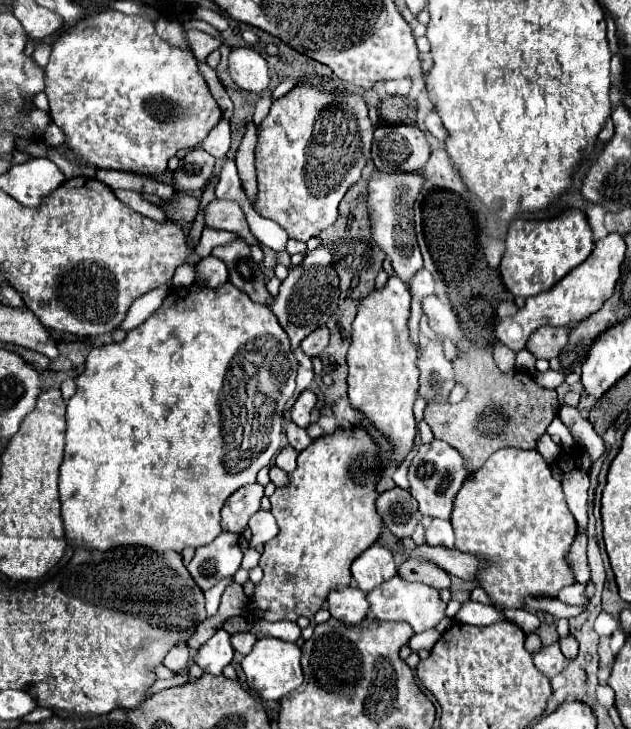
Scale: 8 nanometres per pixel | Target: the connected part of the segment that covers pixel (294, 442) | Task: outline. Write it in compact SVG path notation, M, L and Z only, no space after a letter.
M285 421L285 423L283 423L283 431L285 431L287 439L289 439L289 445L295 447L297 451L303 451L303 449L311 443L307 431L301 429L301 427L297 427L293 421Z

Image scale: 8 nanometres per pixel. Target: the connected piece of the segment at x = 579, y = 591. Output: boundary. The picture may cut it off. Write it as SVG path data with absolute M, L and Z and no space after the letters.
M573 583L571 587L563 587L563 591L559 591L557 599L567 603L567 605L585 605L587 603L587 599L585 599L585 585Z

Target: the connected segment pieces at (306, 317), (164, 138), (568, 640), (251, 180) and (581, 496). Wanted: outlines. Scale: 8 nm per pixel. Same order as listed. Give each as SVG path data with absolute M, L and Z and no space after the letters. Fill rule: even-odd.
M317 247L315 251L305 255L301 265L289 267L289 275L281 283L279 295L275 297L271 311L277 315L281 327L285 329L293 351L311 331L327 323L327 319L337 311L337 299L339 299L339 277L331 265L329 249Z
M109 9L83 17L51 43L51 57L45 71L45 95L49 99L51 121L65 133L69 151L95 169L159 177L179 149L199 147L209 131L223 119L193 53L163 41L155 33L155 23L141 15L125 15ZM177 109L183 111L179 119L175 119Z
M567 635L567 637L559 637L559 647L563 651L563 655L567 659L573 659L577 655L577 641L573 635Z
M253 123L247 125L245 137L239 145L239 151L235 155L235 163L239 169L239 177L245 189L245 195L249 197L251 205L255 203L255 193L257 193L257 181L255 181L255 143L257 143L257 129Z
M581 469L563 475L563 491L567 497L567 505L577 521L577 531L585 533L587 529L587 489L589 489L589 475Z

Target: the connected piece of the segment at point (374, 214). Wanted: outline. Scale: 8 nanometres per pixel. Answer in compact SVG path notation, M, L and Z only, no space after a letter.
M377 171L367 187L367 209L371 221L371 235L375 243L385 251L389 257L397 277L401 281L409 281L421 267L421 251L415 239L415 225L413 225L413 203L425 183L423 173L381 173Z

